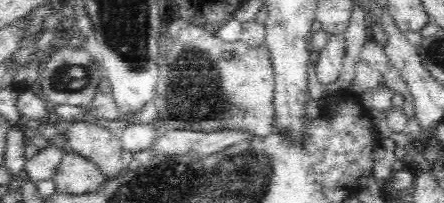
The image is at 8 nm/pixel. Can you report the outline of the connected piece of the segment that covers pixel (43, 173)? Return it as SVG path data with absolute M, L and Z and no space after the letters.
M55 146L40 150L35 156L26 160L23 165L22 170L25 172L27 180L33 184L51 180L64 154L63 150Z

